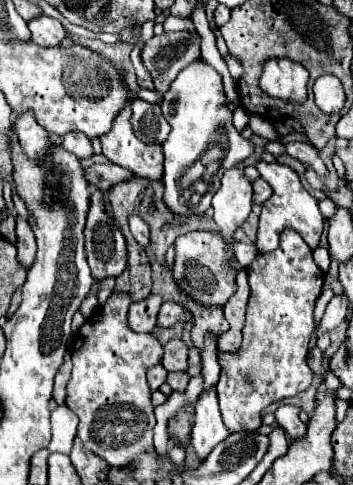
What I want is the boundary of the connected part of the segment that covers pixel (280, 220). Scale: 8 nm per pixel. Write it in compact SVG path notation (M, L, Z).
M257 162L255 168L259 170L261 178L265 178L269 186L273 188L273 196L263 204L263 210L259 216L259 232L257 232L257 242L255 242L257 250L273 252L279 246L279 234L283 228L297 230L311 248L317 248L321 232L323 232L323 214L319 210L319 202L303 188L299 174L289 166L269 164L269 162Z

